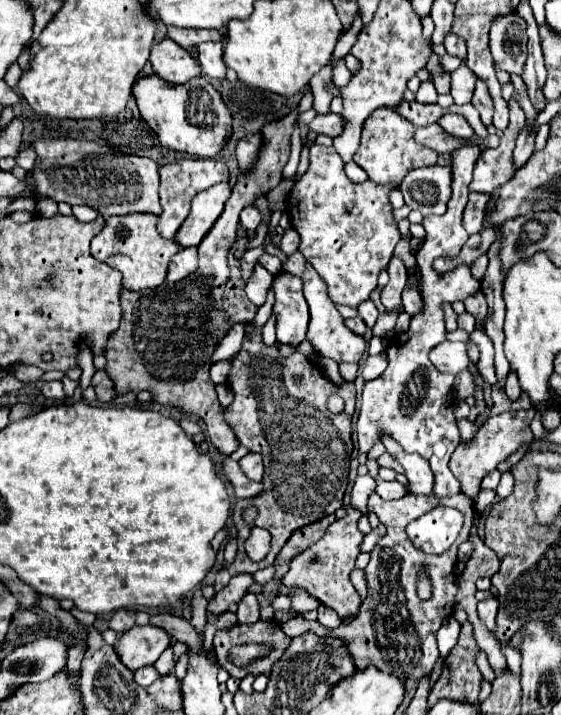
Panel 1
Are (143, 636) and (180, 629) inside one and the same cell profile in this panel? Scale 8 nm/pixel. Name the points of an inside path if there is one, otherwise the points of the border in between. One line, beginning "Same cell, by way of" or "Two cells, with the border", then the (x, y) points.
Two cells, with the border (149, 624), (154, 625), (159, 629), (163, 628), (169, 634), (169, 637), (172, 639), (173, 642)

